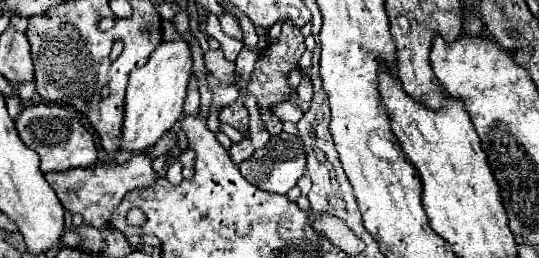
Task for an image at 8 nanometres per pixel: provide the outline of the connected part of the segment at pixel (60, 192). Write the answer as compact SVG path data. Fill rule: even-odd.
M137 153L133 155L127 163L123 165L101 165L101 167L87 167L87 169L71 169L65 173L47 173L45 179L49 181L49 185L55 189L57 197L61 199L61 203L65 205L65 209L69 209L71 213L79 213L83 215L83 221L87 225L93 225L97 229L105 227L113 209L123 201L123 197L131 191L131 189L143 189L147 185L153 185L159 175L153 169L153 159L147 153Z

